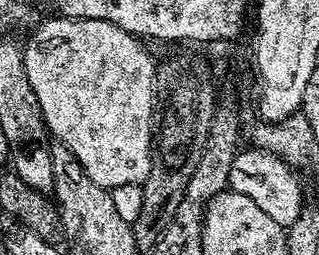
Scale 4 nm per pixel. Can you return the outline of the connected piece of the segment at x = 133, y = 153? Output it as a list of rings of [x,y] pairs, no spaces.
[[[55,17],[45,22],[43,19],[24,46],[26,76],[34,88],[34,96],[38,96],[49,135],[73,154],[94,184],[108,191],[118,185],[141,185],[150,176],[154,157],[152,109],[156,106],[158,66],[152,63],[144,47],[147,45],[137,35],[106,20]]]

